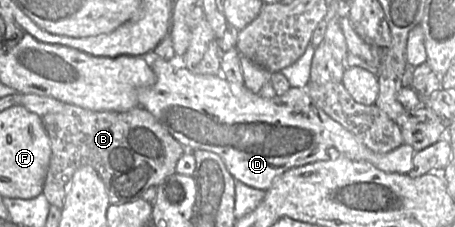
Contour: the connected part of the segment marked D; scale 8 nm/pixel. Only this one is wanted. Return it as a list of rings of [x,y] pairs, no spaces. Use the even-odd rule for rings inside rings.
[[[154,54],[154,60],[151,62],[151,69],[156,76],[156,82],[154,85],[141,88],[138,91],[138,102],[139,106],[148,110],[166,129],[167,131],[180,143],[186,150],[207,150],[219,155],[225,163],[225,166],[229,173],[233,176],[235,180],[244,183],[247,186],[253,187],[255,189],[267,191],[273,183],[273,180],[284,173],[285,171],[301,167],[307,164],[319,162],[319,161],[330,161],[335,160],[340,156],[345,156],[349,159],[355,161],[366,161],[374,165],[381,171],[386,173],[399,173],[399,174],[409,174],[412,168],[412,161],[415,155],[415,150],[413,147],[402,144],[400,147],[387,152],[387,153],[376,153],[371,149],[367,148],[363,143],[361,143],[350,131],[345,129],[342,125],[331,119],[323,110],[318,108],[312,98],[310,97],[307,89],[303,88],[293,88],[291,87],[284,95],[266,99],[260,96],[260,94],[255,94],[247,89],[245,86],[231,86],[227,80],[222,76],[213,75],[198,75],[191,73],[183,65],[174,63],[174,59],[170,61],[165,61],[164,59],[156,56]]]

